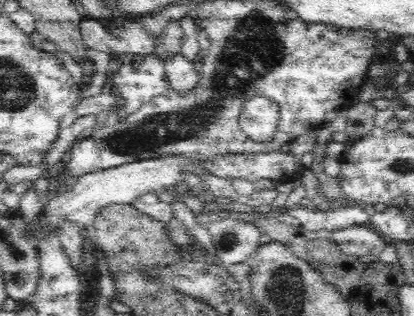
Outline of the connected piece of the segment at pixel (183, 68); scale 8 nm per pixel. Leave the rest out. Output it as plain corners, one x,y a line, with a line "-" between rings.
176,54
166,60
165,73
168,77
169,88
176,94
194,94
200,82
199,67
188,62
183,54

